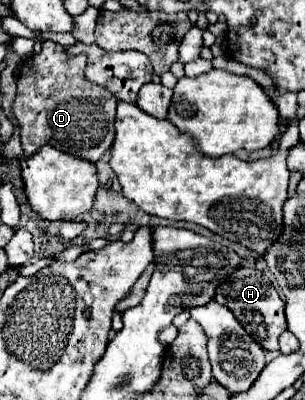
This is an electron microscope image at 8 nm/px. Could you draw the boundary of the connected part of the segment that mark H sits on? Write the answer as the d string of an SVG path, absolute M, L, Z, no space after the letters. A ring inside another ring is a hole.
M241 266L241 270L235 270L219 288L215 294L215 300L223 306L227 306L235 318L241 322L241 326L251 334L251 338L271 354L279 354L279 342L277 338L287 330L285 326L285 302L281 300L277 288L271 284L273 276L261 272L255 266Z

